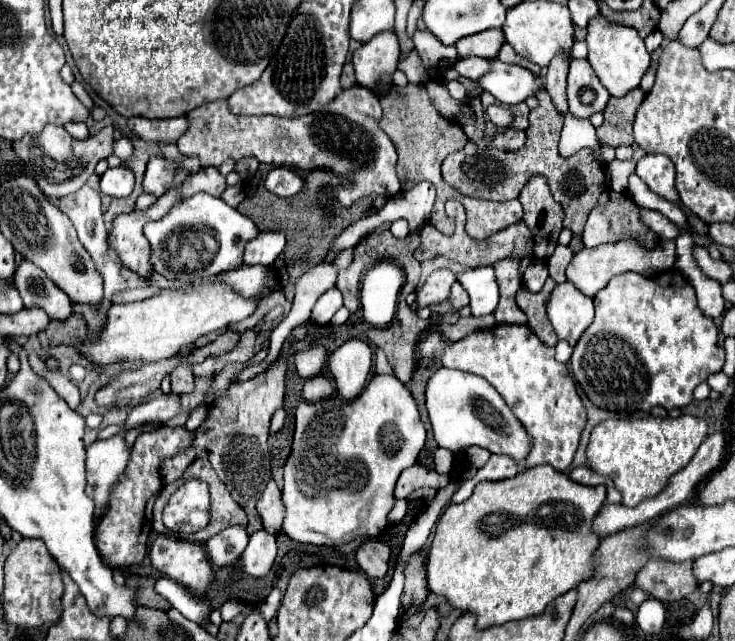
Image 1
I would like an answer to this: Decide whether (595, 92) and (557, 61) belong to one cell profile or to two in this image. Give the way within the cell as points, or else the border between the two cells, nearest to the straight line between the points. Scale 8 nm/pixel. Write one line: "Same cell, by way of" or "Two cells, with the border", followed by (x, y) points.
Two cells, with the border (569, 111), (566, 88), (570, 59)

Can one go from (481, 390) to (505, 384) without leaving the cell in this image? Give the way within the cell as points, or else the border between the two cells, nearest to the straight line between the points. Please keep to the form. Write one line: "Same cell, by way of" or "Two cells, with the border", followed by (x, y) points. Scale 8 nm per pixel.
Two cells, with the border (443, 367), (463, 370), (464, 372), (485, 378), (498, 391), (498, 394), (502, 396), (508, 408), (523, 424), (528, 434)

